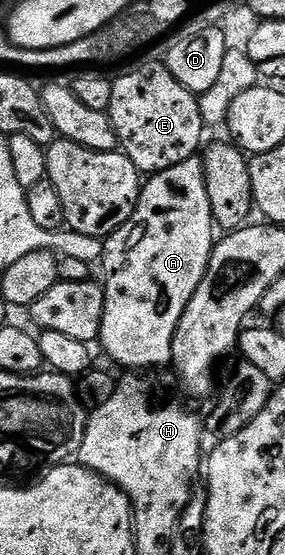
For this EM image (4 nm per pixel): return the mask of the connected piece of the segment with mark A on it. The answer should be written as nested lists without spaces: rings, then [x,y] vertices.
[[[196,159],[153,173],[134,198],[128,218],[104,241],[101,345],[128,371],[148,371],[172,360],[172,336],[212,254],[214,222],[208,212],[204,168]]]

